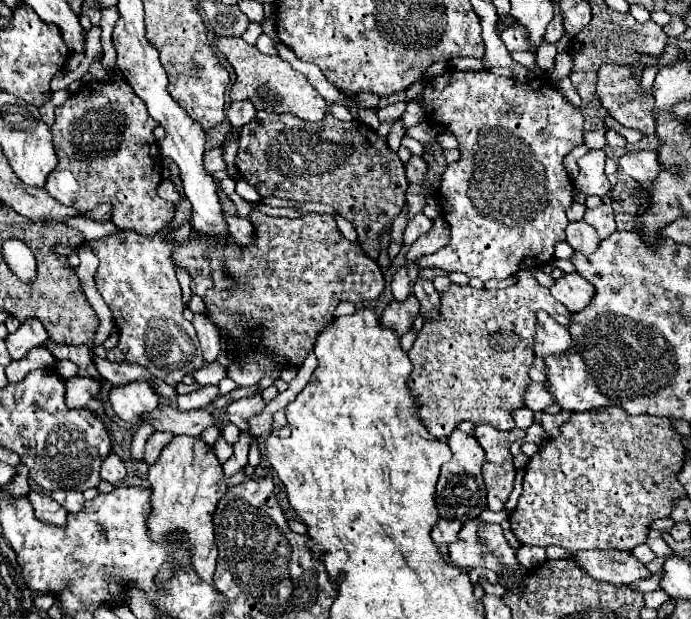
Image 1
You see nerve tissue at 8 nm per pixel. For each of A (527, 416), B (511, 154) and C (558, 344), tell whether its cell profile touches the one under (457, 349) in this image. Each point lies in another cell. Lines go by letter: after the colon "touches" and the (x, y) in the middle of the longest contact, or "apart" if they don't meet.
A: touches (513, 412)
B: touches (522, 270)
C: touches (538, 326)

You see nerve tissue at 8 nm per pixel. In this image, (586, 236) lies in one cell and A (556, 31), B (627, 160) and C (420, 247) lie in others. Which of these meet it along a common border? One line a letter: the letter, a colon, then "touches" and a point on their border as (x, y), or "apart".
A: apart
B: apart
C: apart

